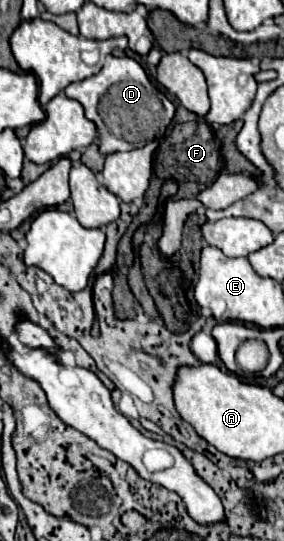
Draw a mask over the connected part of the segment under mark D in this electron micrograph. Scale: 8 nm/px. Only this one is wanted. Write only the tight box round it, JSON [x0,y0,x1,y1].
[64,55,174,155]

